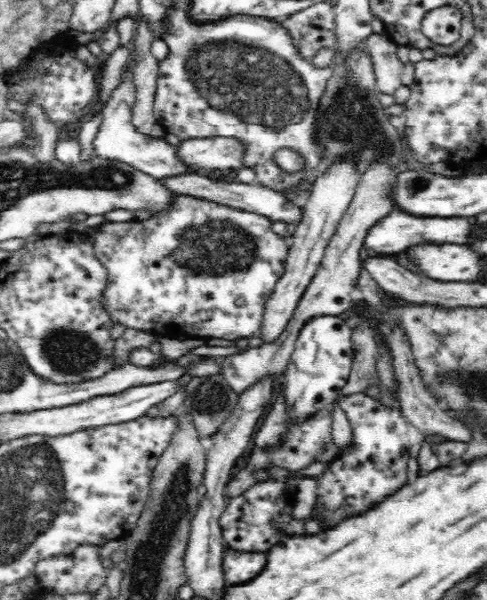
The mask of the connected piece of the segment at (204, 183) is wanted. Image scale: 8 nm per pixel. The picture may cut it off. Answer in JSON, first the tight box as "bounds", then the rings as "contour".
{"bounds":[158,171,302,224],"contour":[[[193,171],[183,175],[172,175],[159,178],[158,181],[170,193],[175,195],[193,196],[207,198],[209,201],[229,205],[235,209],[251,210],[265,214],[271,221],[283,221],[284,223],[298,224],[302,216],[301,208],[293,201],[289,200],[283,193],[270,188],[269,186],[255,186],[253,184],[245,184],[242,182],[227,183],[221,178],[209,178]]]}

